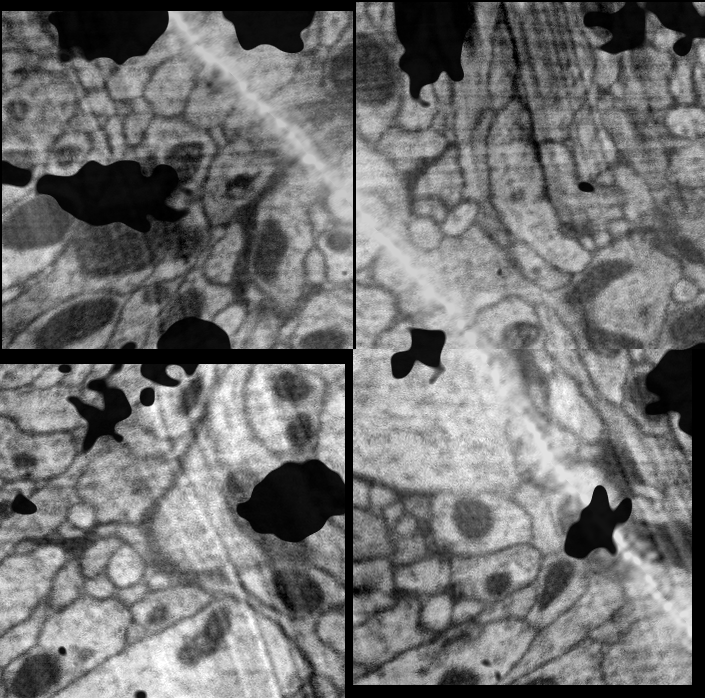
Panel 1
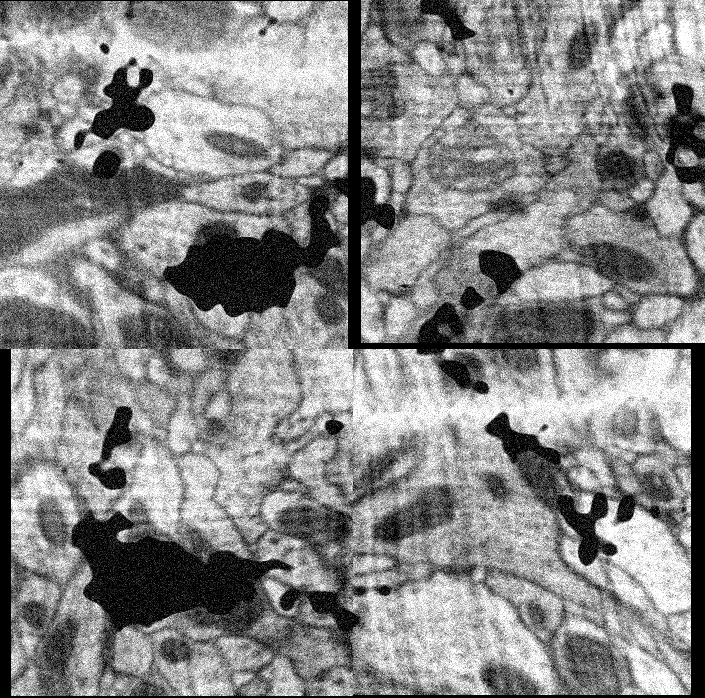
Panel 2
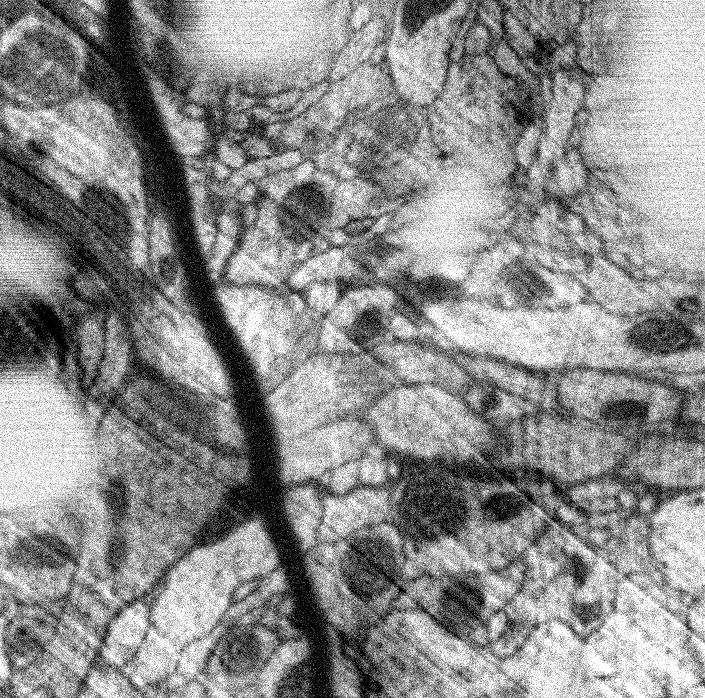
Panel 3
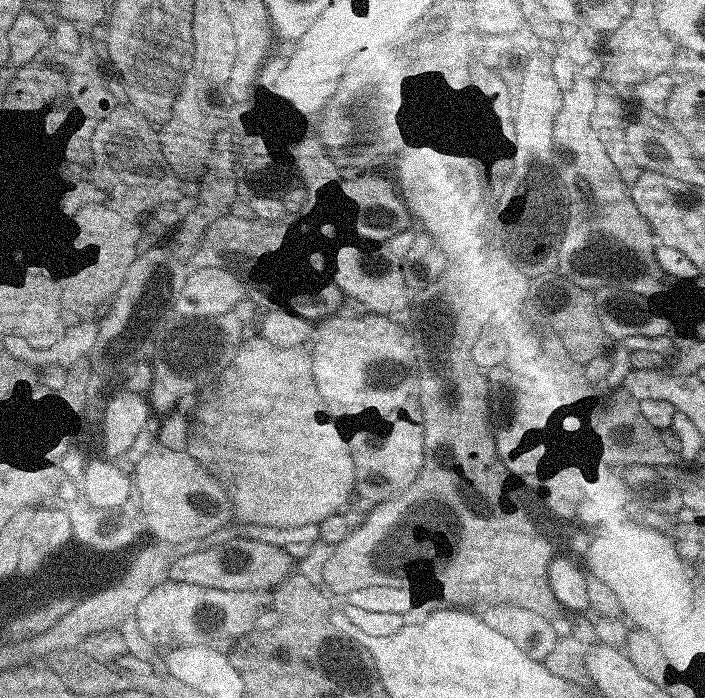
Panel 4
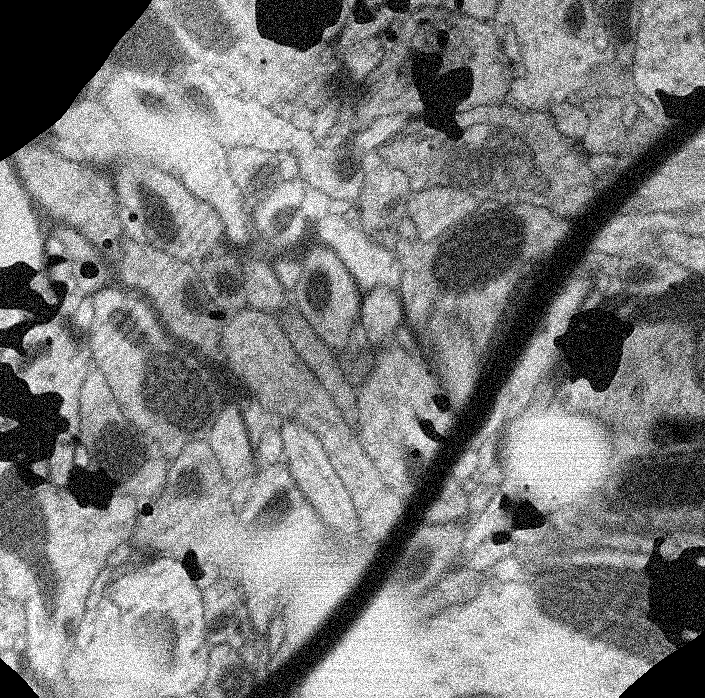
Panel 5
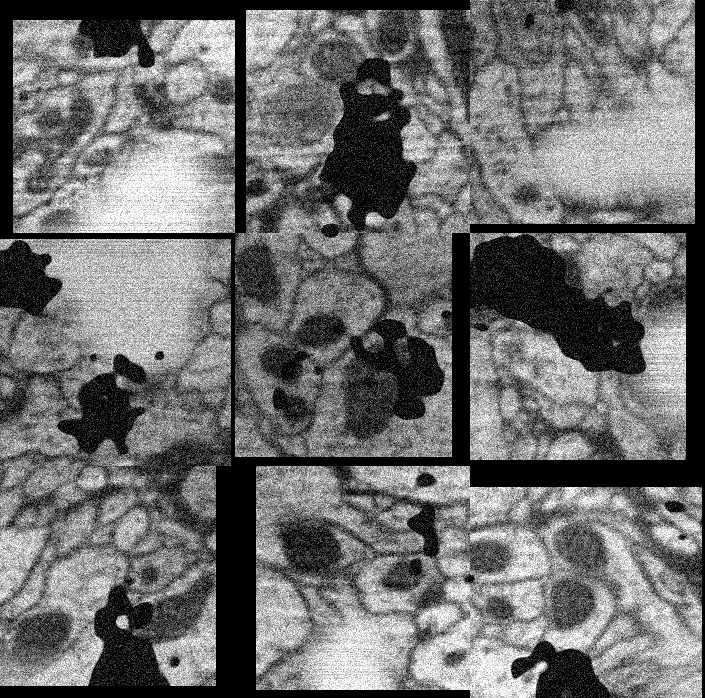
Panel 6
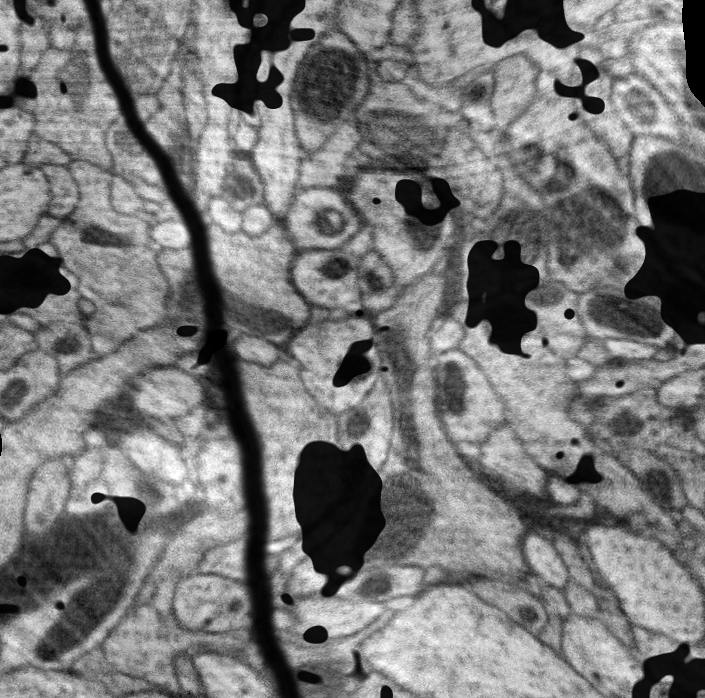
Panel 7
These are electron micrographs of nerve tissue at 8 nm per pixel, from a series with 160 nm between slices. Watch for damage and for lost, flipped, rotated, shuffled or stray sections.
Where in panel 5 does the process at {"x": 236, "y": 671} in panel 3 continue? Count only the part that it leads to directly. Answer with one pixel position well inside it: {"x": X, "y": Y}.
{"x": 233, "y": 691}

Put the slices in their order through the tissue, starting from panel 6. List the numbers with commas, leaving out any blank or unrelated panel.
6, 1, 7, 4, 2, 5, 3

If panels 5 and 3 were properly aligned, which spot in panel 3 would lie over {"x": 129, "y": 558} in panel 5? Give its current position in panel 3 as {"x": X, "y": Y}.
{"x": 364, "y": 663}

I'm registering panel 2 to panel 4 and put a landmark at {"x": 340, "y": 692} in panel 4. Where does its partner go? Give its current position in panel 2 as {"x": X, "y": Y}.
{"x": 338, "y": 316}

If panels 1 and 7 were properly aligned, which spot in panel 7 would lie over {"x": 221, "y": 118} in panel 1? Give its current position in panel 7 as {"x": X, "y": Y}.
{"x": 473, "y": 126}

